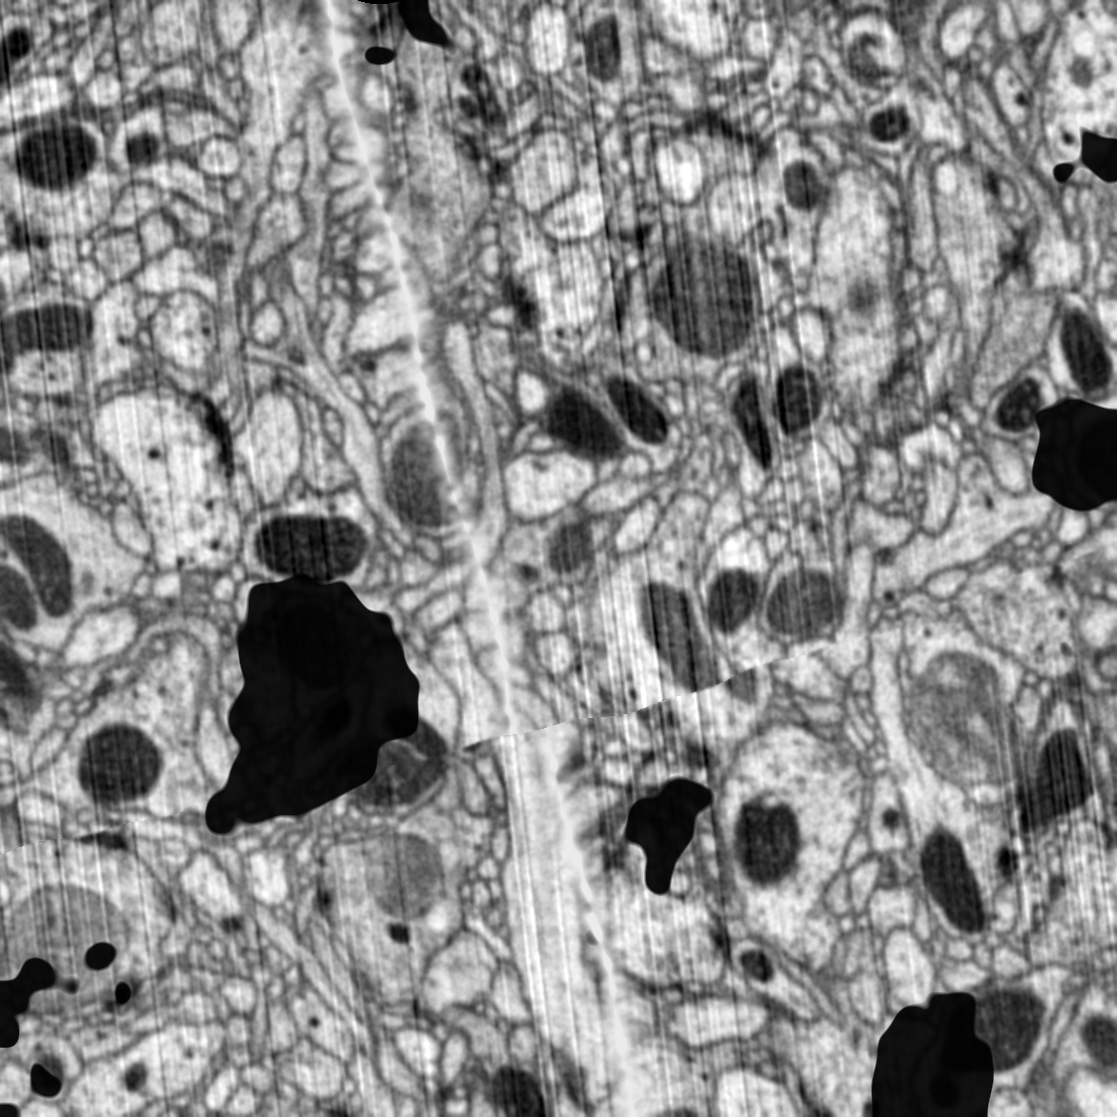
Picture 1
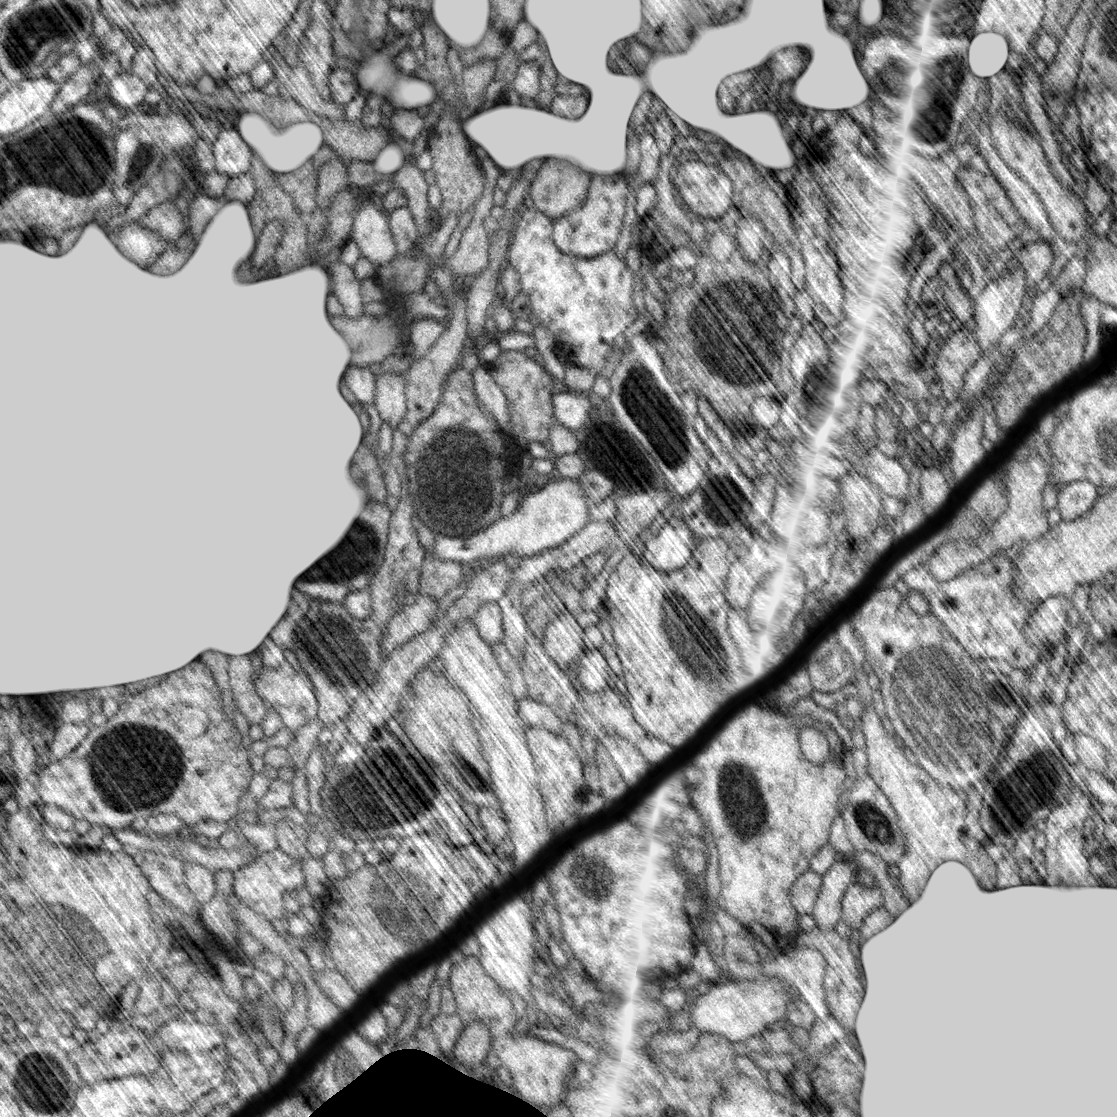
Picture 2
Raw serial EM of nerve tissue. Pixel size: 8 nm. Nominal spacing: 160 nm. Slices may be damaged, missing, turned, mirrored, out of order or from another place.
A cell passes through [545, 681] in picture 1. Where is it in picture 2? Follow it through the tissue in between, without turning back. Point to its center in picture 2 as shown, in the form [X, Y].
[613, 785]

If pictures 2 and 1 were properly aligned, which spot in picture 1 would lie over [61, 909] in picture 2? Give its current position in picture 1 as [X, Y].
[76, 897]

